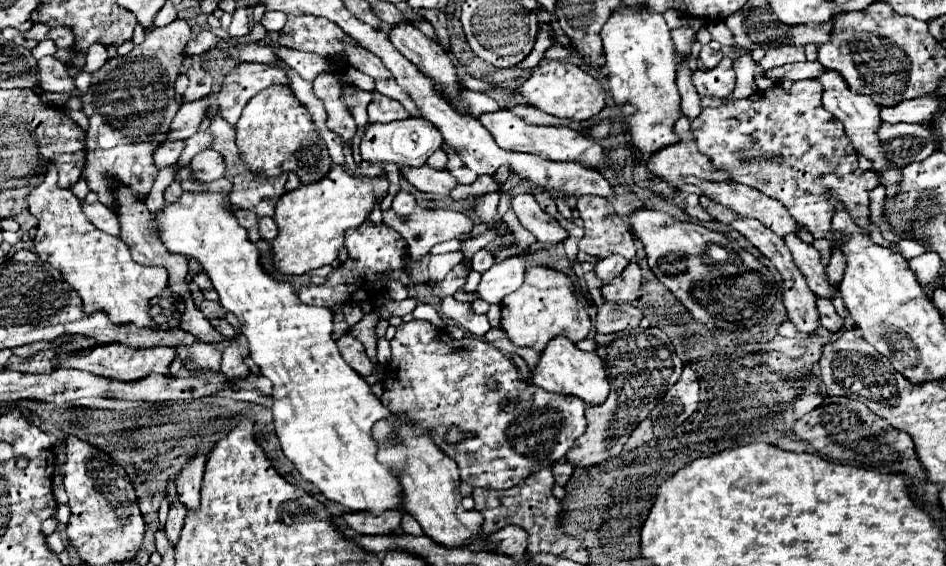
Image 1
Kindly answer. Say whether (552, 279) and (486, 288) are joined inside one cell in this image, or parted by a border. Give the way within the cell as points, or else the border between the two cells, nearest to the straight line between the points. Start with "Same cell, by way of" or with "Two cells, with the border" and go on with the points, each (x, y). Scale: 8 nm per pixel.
Two cells, with the border (500, 304), (503, 298), (507, 297), (507, 294), (515, 292), (515, 290), (518, 290), (523, 285), (529, 264), (551, 265)

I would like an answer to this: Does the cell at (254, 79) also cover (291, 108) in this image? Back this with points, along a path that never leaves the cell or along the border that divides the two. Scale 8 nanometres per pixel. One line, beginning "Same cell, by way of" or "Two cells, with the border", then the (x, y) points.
Two cells, with the border (235, 127), (244, 107), (253, 96), (256, 96), (261, 90), (267, 89), (273, 84), (290, 85)

